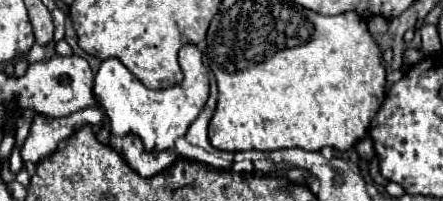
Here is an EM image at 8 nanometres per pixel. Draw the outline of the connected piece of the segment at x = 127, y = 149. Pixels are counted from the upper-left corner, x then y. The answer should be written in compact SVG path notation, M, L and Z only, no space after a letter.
M124 135L124 145L122 145L122 155L126 159L126 163L142 177L152 177L158 175L160 171L172 167L180 155L172 153L172 151L160 151L160 153L148 153L140 141L138 135Z

